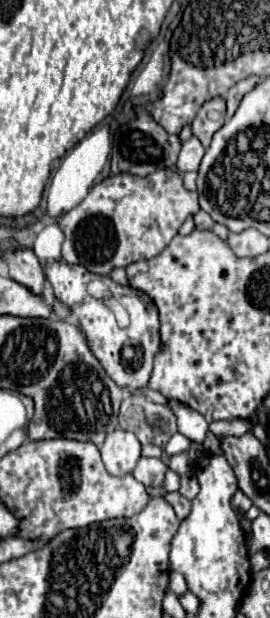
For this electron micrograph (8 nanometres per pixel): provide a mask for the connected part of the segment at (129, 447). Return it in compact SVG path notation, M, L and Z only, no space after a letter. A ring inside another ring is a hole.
M116 428L100 448L102 462L112 476L132 474L142 456L140 448L140 440L132 432Z

